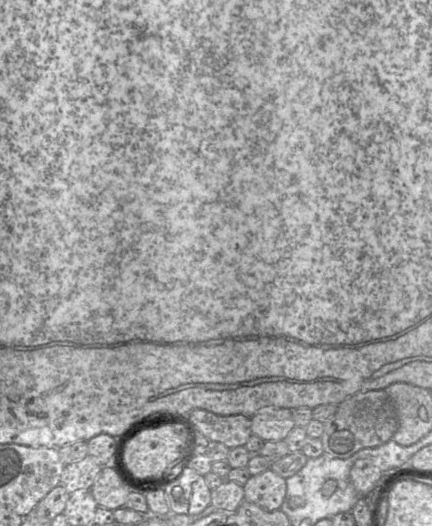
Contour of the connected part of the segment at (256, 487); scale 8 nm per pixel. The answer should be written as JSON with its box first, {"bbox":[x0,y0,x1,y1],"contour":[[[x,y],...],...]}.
{"bbox":[243,470,286,510],"contour":[[[272,470],[250,476],[243,486],[244,500],[265,510],[280,509],[286,495],[286,479]]]}

